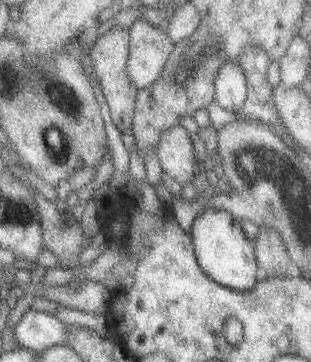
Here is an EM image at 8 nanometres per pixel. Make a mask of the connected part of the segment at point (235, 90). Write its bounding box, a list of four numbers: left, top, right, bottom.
[213,63,246,114]

